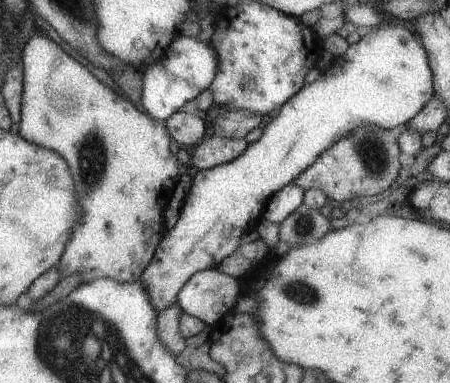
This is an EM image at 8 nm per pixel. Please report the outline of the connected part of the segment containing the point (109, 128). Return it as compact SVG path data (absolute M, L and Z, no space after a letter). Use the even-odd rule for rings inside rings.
M28 38L26 46L22 48L21 60L23 89L17 133L26 142L58 152L70 168L76 194L86 196L78 200L78 208L82 210L80 220L76 222L74 232L54 266L59 278L77 275L81 277L78 286L98 277L114 279L119 283L138 281L140 273L152 258L157 242L166 231L162 210L179 177L178 161L168 149L170 138L165 122L140 113L129 100L124 100L112 88L96 80L88 68L68 56L50 38ZM48 92L62 92L60 96L70 100L74 110L52 108Z

